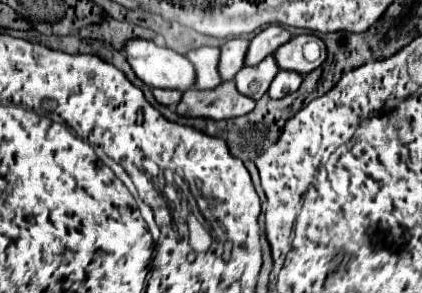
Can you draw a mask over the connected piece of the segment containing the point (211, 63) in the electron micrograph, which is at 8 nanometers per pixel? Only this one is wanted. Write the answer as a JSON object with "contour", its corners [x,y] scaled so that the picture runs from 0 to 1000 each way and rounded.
{"contour":[[[514,160],[453,167],[438,195],[457,215],[457,229],[467,242],[467,276],[462,276],[467,304],[505,304],[524,283],[524,263],[514,249],[514,215],[519,215]]]}

